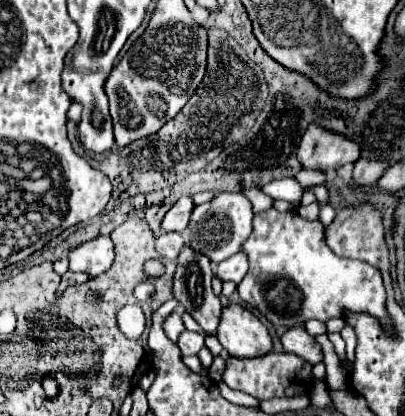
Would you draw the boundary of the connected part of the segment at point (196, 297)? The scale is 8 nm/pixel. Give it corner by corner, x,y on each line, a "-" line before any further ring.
185,245
179,253
179,257
177,257
177,271
175,271
175,277
173,277
173,297
203,327
205,333
215,335
219,315
221,315
221,303
219,303
219,297
211,289
211,279
213,279
211,259
207,259
203,253
197,253
189,245

